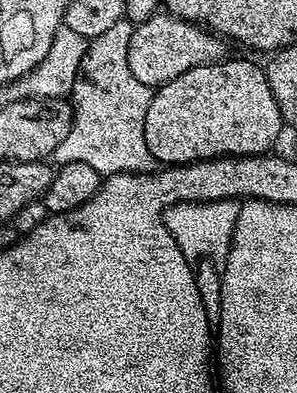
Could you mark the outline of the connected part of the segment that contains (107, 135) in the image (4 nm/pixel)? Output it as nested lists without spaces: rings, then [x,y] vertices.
[[[122,18],[108,27],[103,34],[89,40],[89,48],[85,52],[83,62],[79,66],[79,74],[73,83],[71,103],[73,109],[73,127],[69,129],[67,138],[59,142],[52,159],[58,165],[67,162],[87,162],[87,166],[100,172],[102,177],[113,176],[117,172],[152,172],[155,161],[151,150],[147,150],[145,137],[145,119],[147,106],[151,102],[154,89],[139,82],[131,74],[127,64],[127,48],[130,45],[134,25],[128,19]]]

